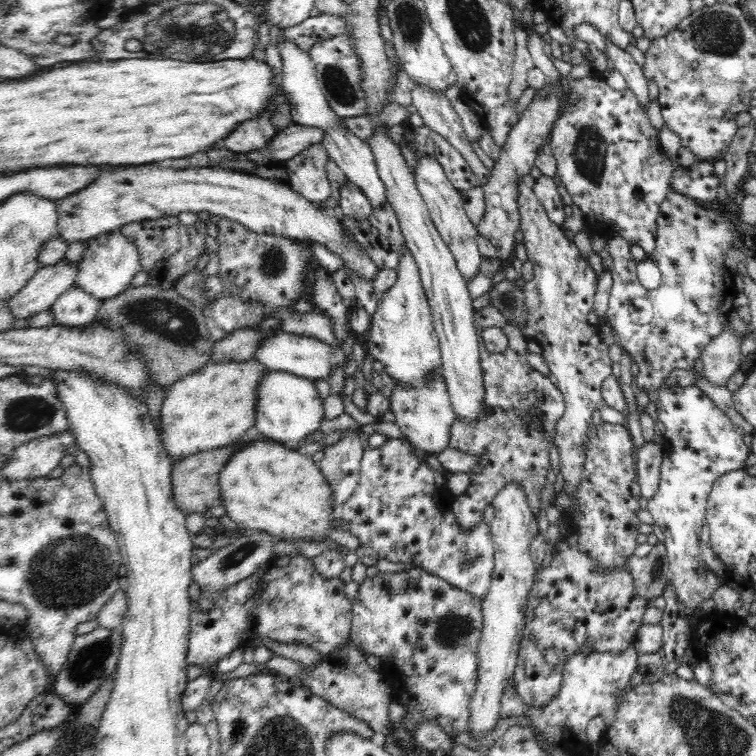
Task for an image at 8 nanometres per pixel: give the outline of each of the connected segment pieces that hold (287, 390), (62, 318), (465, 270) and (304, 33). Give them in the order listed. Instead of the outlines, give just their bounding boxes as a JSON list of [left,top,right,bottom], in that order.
[[254,369,324,445],[50,282,100,327],[412,154,481,281],[282,14,349,51]]

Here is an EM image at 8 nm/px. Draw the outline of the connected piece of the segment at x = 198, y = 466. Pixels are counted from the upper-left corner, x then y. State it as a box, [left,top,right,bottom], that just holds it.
[170,441,239,514]

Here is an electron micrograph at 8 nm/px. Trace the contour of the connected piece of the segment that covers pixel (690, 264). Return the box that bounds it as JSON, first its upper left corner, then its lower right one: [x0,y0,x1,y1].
[606,189,742,391]

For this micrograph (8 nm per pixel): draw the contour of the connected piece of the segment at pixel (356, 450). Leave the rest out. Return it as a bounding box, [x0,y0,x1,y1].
[319,429,363,517]

